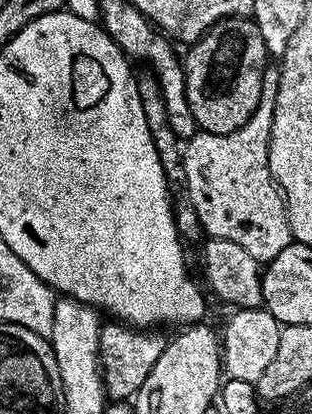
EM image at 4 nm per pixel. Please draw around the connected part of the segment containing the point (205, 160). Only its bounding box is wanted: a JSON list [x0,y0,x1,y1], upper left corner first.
[183,67,293,265]

